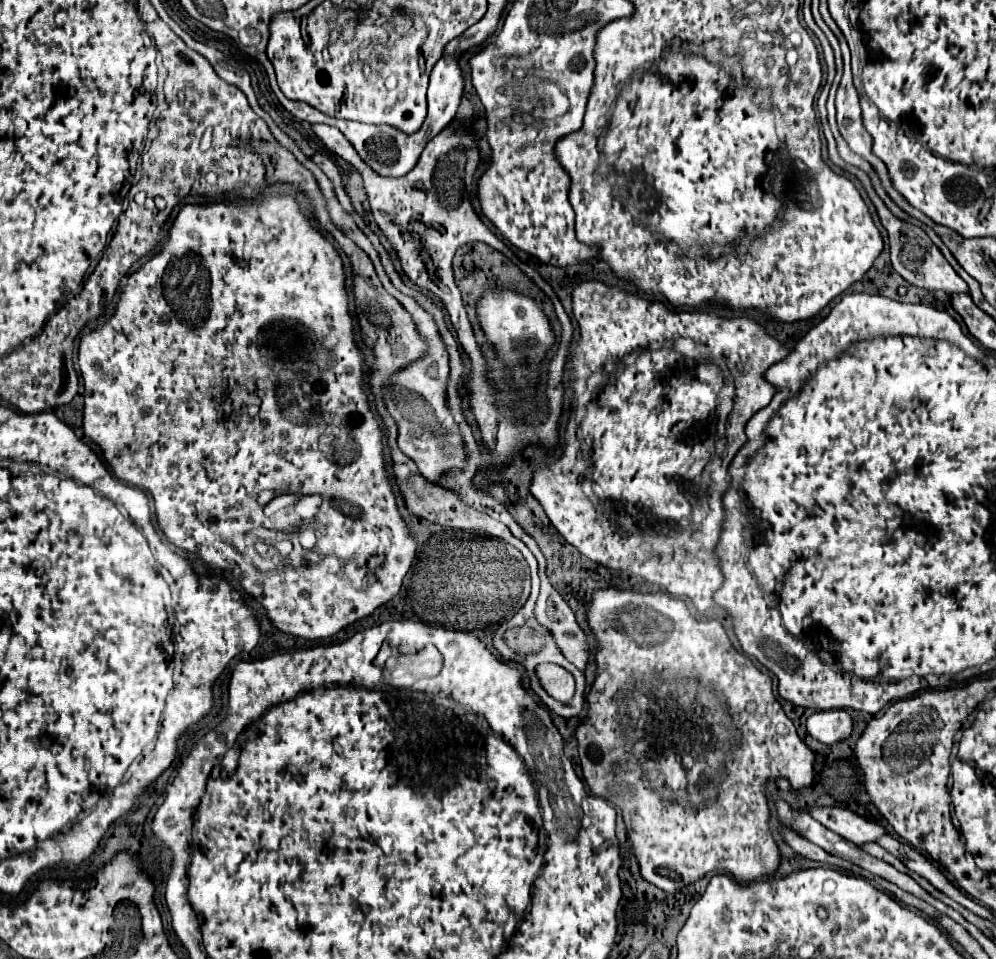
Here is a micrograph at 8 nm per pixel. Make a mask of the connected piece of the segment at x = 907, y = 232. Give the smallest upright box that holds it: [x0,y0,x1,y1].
[868,192,968,294]

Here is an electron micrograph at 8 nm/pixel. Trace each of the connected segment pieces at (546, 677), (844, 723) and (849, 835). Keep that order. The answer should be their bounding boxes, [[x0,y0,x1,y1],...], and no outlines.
[[536,664,576,702],[806,710,852,744],[808,806,886,844]]

